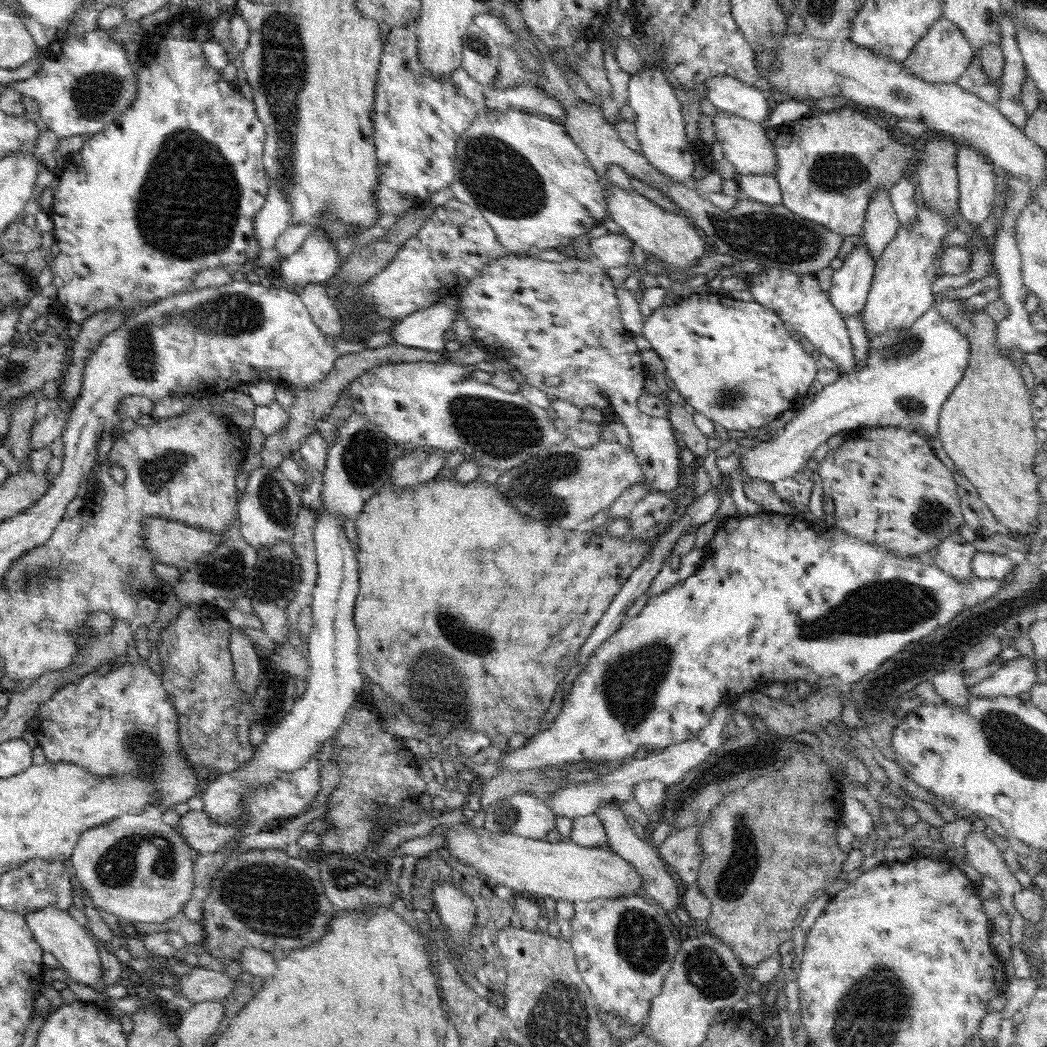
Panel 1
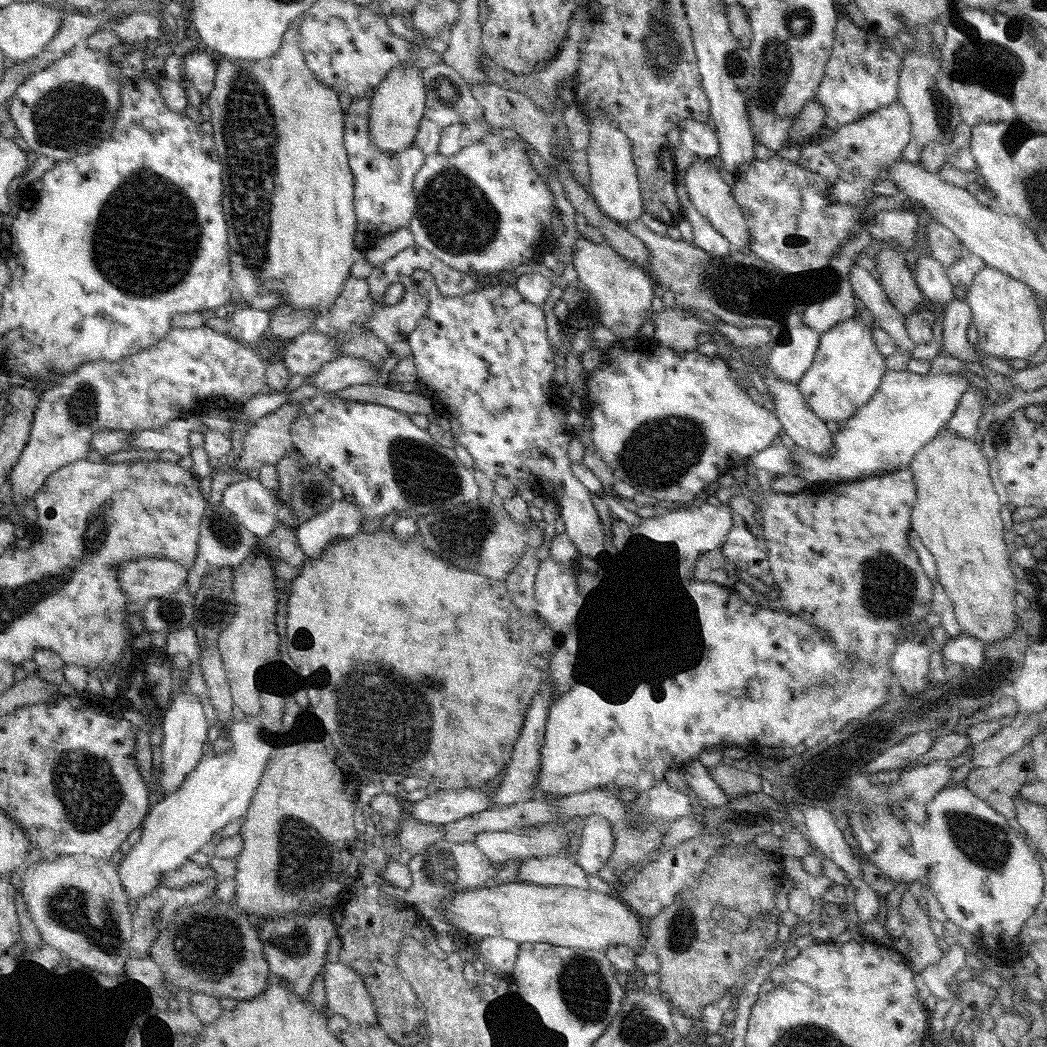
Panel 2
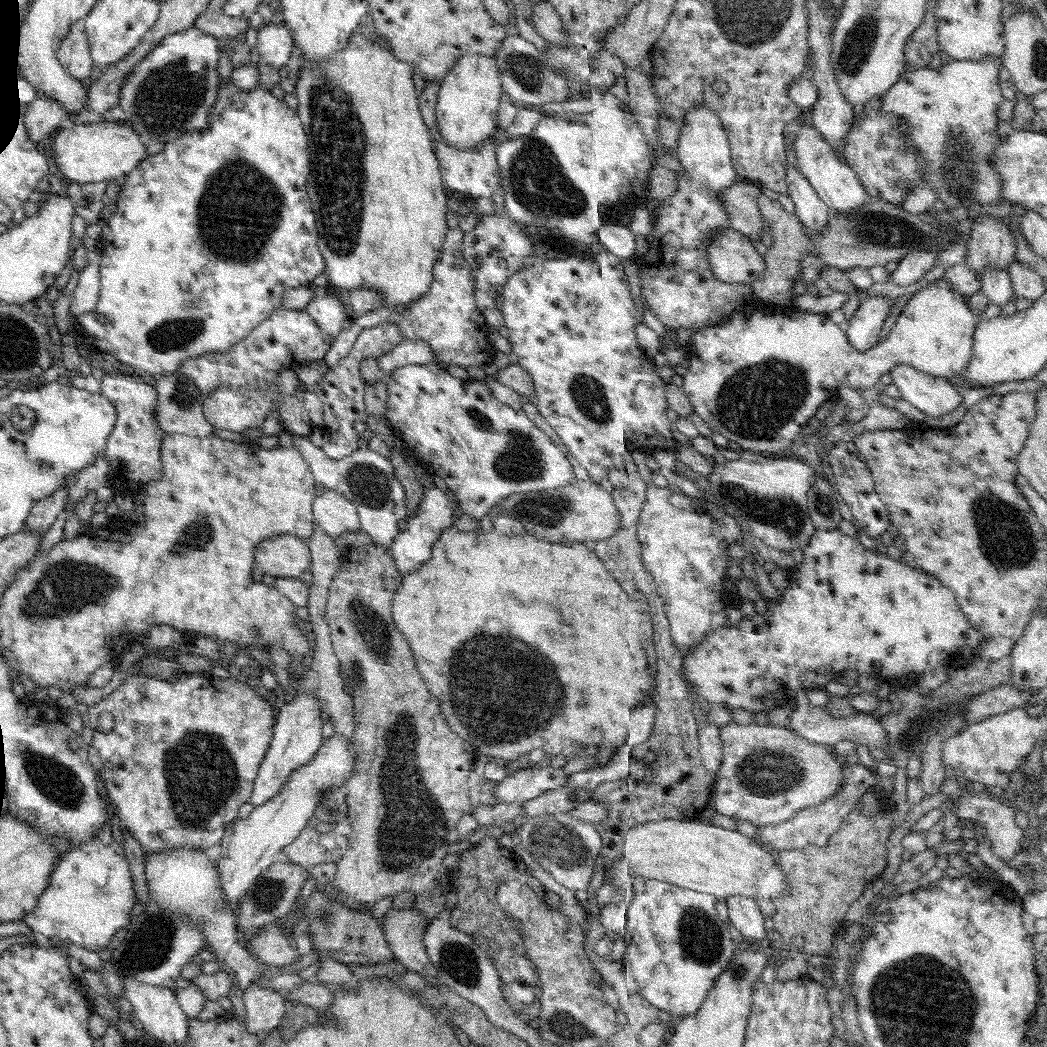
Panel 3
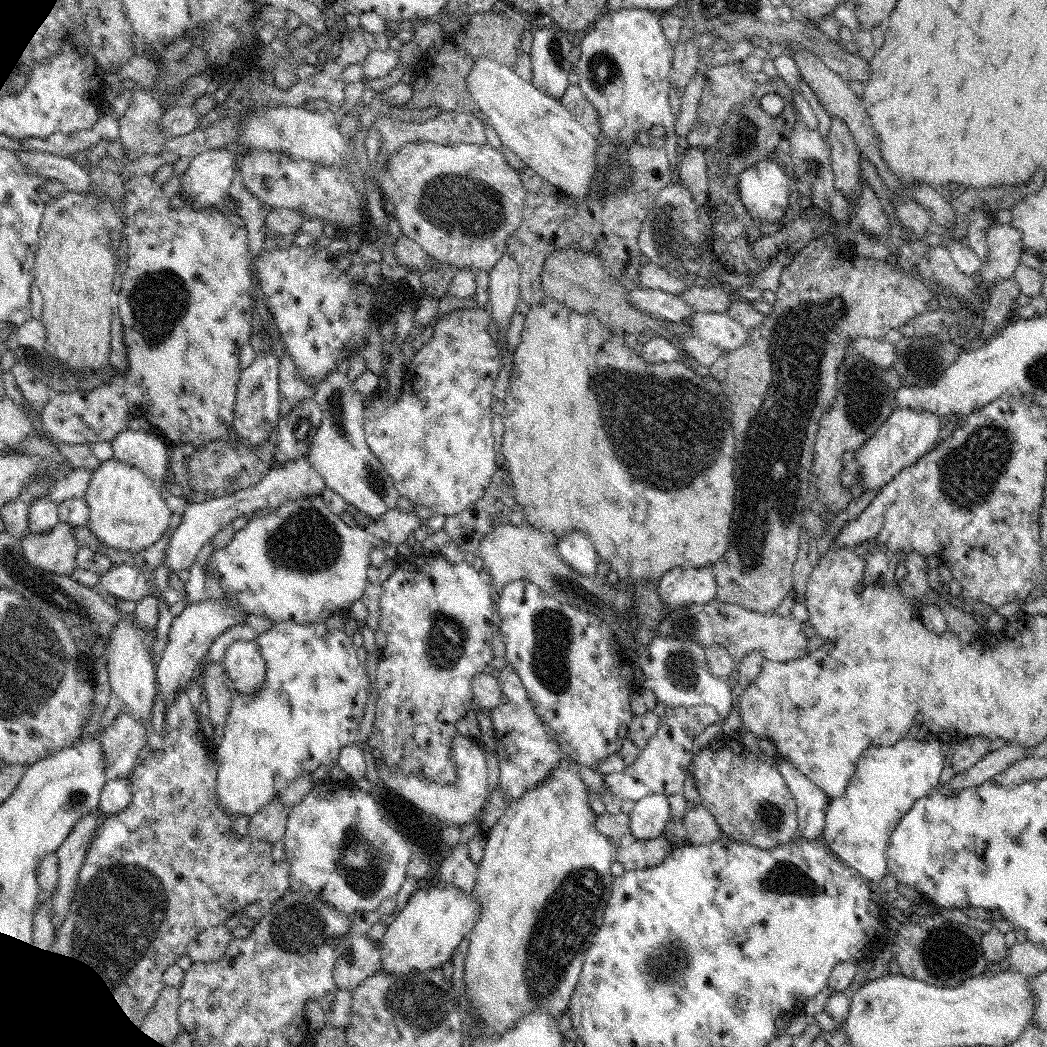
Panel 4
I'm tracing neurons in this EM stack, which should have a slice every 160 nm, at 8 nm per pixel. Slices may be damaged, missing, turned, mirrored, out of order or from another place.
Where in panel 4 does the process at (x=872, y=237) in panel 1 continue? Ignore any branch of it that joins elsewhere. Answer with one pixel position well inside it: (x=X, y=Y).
(x=125, y=581)

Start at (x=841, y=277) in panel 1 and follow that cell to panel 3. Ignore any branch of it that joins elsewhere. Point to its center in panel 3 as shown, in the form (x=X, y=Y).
(x=863, y=332)

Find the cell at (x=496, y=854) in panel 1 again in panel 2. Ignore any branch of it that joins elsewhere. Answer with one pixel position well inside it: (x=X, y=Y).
(x=562, y=916)

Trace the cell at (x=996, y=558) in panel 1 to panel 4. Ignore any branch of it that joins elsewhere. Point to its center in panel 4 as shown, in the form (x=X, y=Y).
(x=73, y=174)

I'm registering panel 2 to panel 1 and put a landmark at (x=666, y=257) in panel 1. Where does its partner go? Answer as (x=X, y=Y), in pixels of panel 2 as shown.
(x=603, y=295)

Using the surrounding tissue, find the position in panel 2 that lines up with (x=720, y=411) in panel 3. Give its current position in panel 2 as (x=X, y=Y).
(x=621, y=461)

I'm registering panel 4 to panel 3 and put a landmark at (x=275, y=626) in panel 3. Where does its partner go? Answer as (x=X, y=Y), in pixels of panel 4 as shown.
(x=837, y=584)

